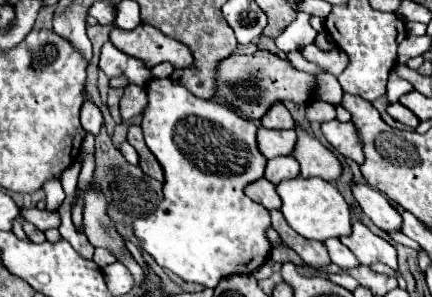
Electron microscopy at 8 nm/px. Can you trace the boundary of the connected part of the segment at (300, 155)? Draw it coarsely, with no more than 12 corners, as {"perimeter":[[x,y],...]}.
{"perimeter":[[298,127],[300,175],[334,183],[342,163]]}

